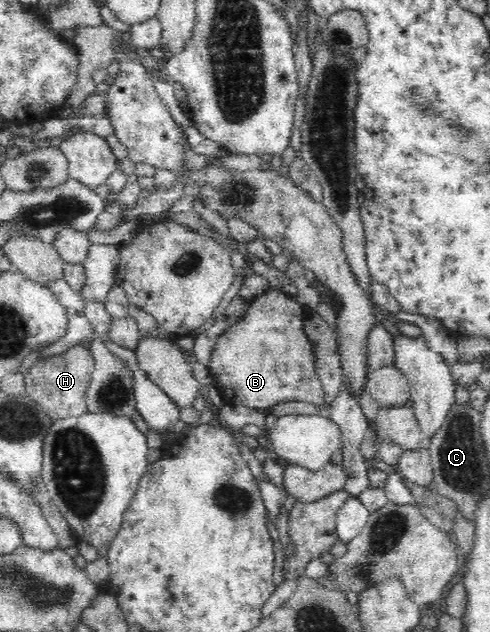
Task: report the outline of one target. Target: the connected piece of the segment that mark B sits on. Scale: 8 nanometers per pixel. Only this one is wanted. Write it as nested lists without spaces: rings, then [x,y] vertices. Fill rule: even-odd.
[[[272,288],[249,302],[242,316],[217,338],[208,365],[209,373],[225,402],[266,411],[286,401],[303,401],[321,404],[326,410],[323,386],[315,367],[313,344],[303,327],[303,321],[309,317],[309,313],[310,309],[301,306],[295,298]]]

